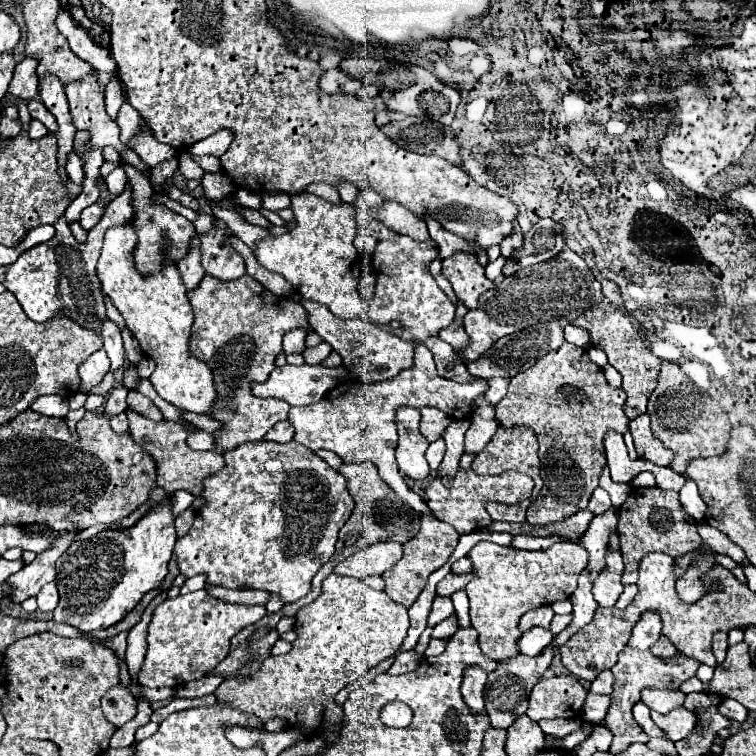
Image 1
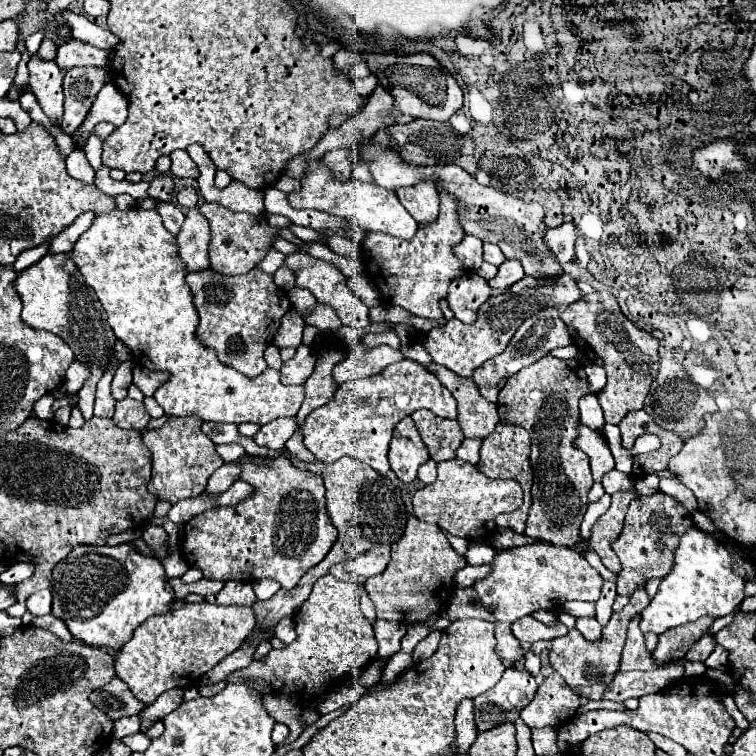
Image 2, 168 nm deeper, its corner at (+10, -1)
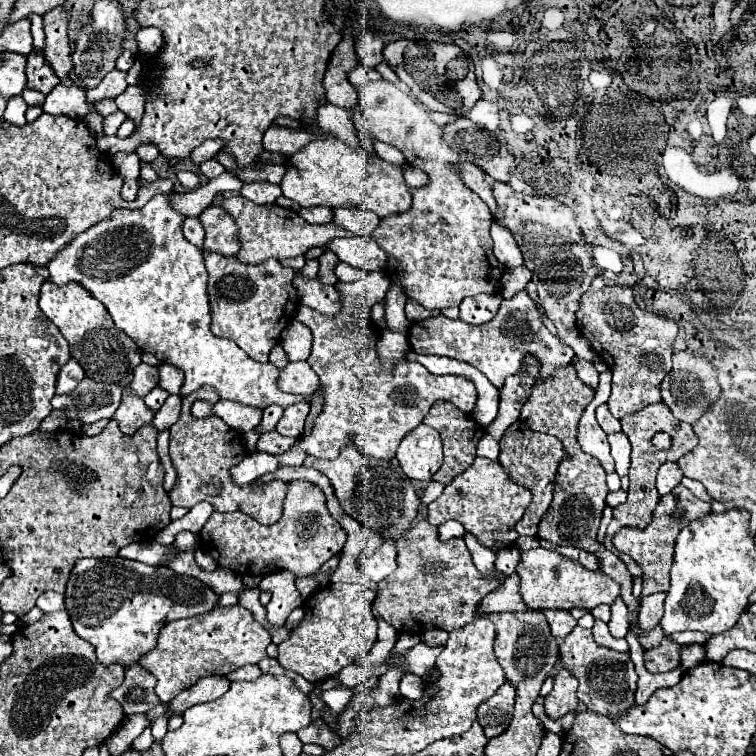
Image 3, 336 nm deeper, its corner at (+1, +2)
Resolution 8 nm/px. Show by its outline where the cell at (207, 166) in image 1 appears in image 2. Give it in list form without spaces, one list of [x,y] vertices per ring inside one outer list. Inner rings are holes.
[[[176,150],[170,154],[170,160],[172,160],[172,174],[176,178],[198,178],[198,166],[194,164],[192,158],[188,158],[188,152],[186,150]]]

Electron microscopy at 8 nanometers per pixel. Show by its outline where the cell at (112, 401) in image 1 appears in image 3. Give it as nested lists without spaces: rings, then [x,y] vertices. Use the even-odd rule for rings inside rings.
[[[141,363],[137,369],[135,369],[135,379],[131,383],[131,389],[139,395],[139,397],[145,397],[151,389],[155,389],[159,383],[159,371],[157,367],[151,367],[151,365],[145,365]]]

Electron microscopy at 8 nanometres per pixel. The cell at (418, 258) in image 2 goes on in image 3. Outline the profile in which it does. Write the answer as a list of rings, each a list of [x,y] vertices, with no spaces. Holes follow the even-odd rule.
[[[385,79],[365,83],[357,87],[357,93],[359,93],[359,111],[365,115],[371,133],[379,141],[397,147],[405,155],[409,165],[415,165],[429,175],[429,183],[413,191],[411,209],[405,213],[393,213],[389,217],[383,217],[377,229],[373,231],[373,239],[377,241],[377,245],[389,253],[389,265],[385,269],[389,279],[399,281],[405,289],[405,295],[421,303],[425,309],[439,309],[439,311],[445,307],[457,307],[465,297],[473,297],[479,293],[487,293],[487,295],[499,293],[501,291],[499,281],[501,275],[505,273],[505,267],[493,255],[493,241],[489,235],[493,215],[487,203],[477,193],[473,193],[459,177],[459,169],[455,165],[459,165],[461,159],[459,153],[443,141],[443,129],[431,121],[429,111],[423,109],[413,99],[413,95],[401,91],[399,87],[395,87]]]

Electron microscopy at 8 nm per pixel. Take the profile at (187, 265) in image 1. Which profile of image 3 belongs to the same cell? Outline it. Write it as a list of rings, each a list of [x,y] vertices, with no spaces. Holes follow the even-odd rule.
[[[207,207],[199,221],[205,227],[205,249],[221,255],[237,255],[241,241],[237,239],[237,223],[223,207]]]

